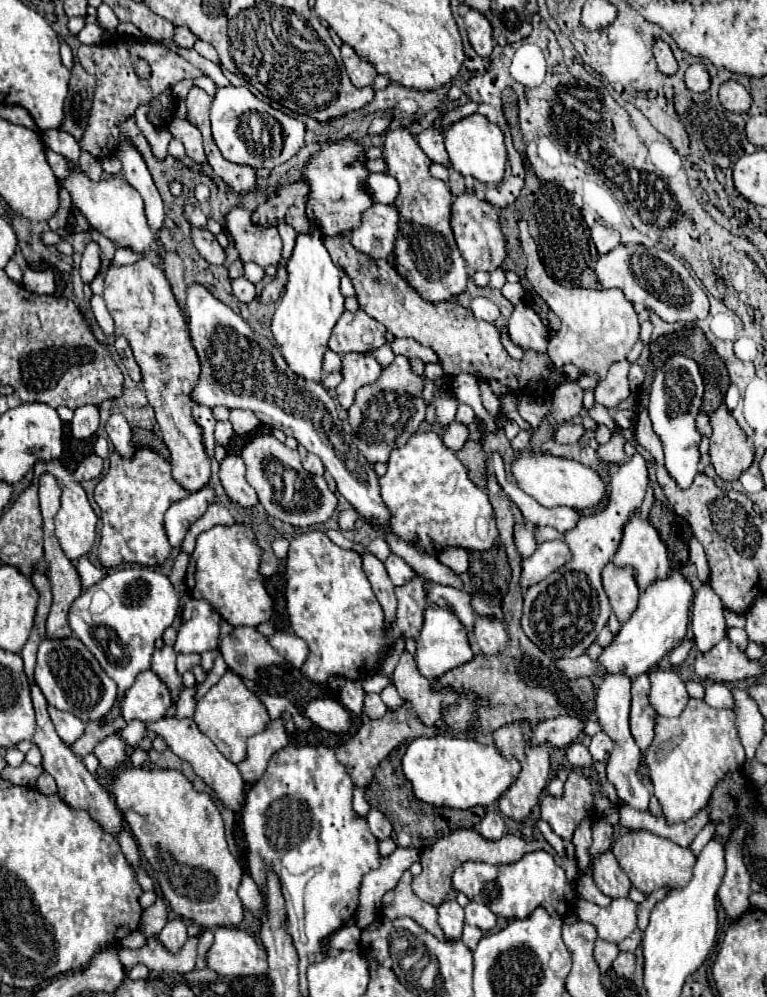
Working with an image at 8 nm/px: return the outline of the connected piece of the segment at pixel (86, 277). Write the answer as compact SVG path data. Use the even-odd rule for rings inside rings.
M92 241L86 245L84 253L82 253L82 263L80 263L80 275L84 283L90 283L96 273L100 271L100 249L98 245Z

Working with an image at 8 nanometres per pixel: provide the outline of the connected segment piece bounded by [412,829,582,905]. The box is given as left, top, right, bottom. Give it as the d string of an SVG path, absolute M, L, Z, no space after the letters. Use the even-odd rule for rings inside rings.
M458 829L446 837L442 837L440 841L436 841L430 849L424 849L422 851L422 857L420 857L420 865L422 865L422 873L418 877L414 877L412 881L412 887L414 887L414 893L426 901L426 903L432 903L432 905L440 905L442 903L442 897L452 889L452 873L456 867L460 867L462 863L466 861L482 861L482 863L490 863L490 865L508 865L508 863L516 863L522 855L526 853L532 853L532 851L548 851L558 865L564 867L566 876L570 882L575 882L581 876L581 870L575 860L566 859L566 857L560 857L552 845L548 841L542 839L540 841L526 841L522 837L516 837L512 833L504 835L500 841L488 841L484 839L476 829Z

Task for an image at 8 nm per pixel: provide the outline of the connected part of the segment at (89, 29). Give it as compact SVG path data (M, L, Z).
M84 25L84 29L78 33L78 39L82 45L96 45L100 43L104 31L98 25Z

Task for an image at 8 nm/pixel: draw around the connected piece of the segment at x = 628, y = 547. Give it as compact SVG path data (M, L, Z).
M632 515L624 525L622 543L614 555L614 563L618 567L634 569L640 591L646 591L656 579L664 579L670 571L668 551L660 541L658 531L638 515Z

